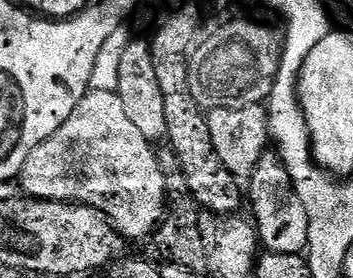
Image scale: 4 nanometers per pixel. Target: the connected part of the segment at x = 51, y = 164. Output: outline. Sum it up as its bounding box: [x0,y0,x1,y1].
[19,90,166,241]

